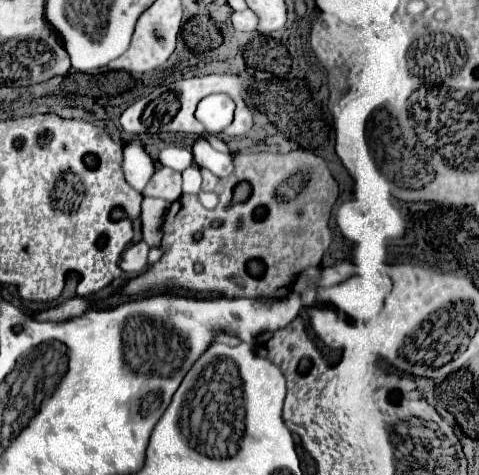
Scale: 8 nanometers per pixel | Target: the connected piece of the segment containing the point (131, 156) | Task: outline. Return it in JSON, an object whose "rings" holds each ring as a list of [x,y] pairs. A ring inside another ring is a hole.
{"rings":[[[130,143],[124,147],[124,163],[122,163],[126,181],[136,189],[142,191],[148,179],[154,173],[154,161],[148,157],[142,145]]]}

